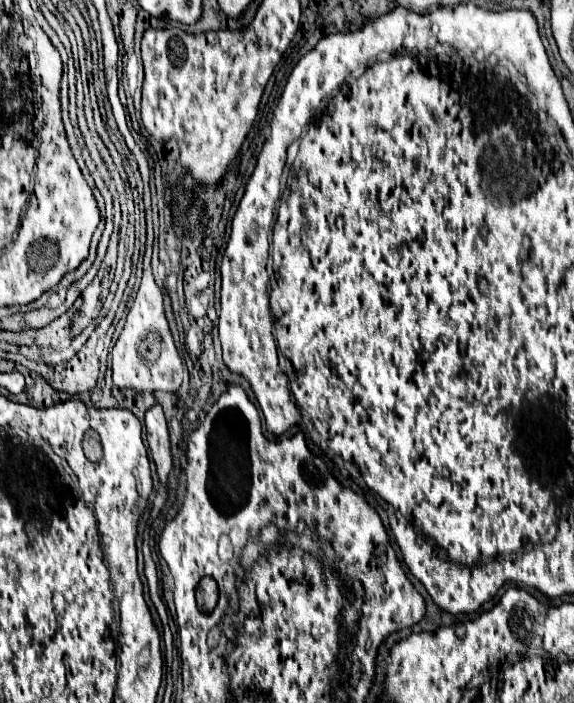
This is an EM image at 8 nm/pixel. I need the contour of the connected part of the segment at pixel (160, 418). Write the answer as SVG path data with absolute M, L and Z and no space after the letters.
M158 403L144 411L144 427L146 427L146 441L152 455L152 463L156 465L156 475L158 479L168 479L168 473L172 469L170 437L162 407Z

